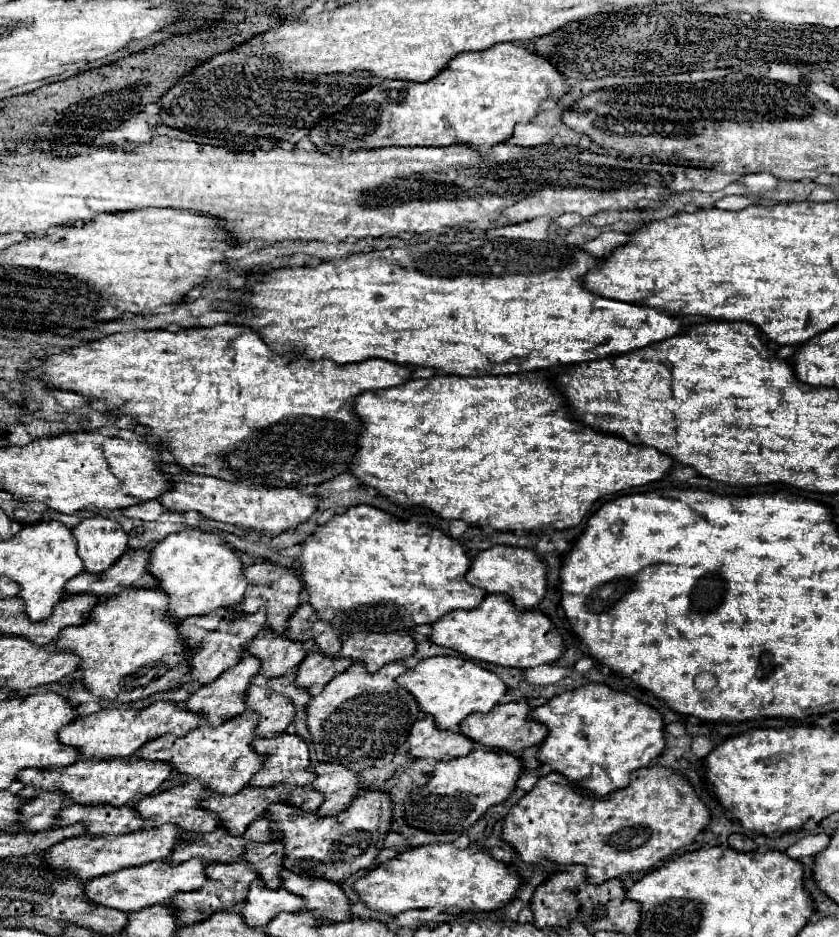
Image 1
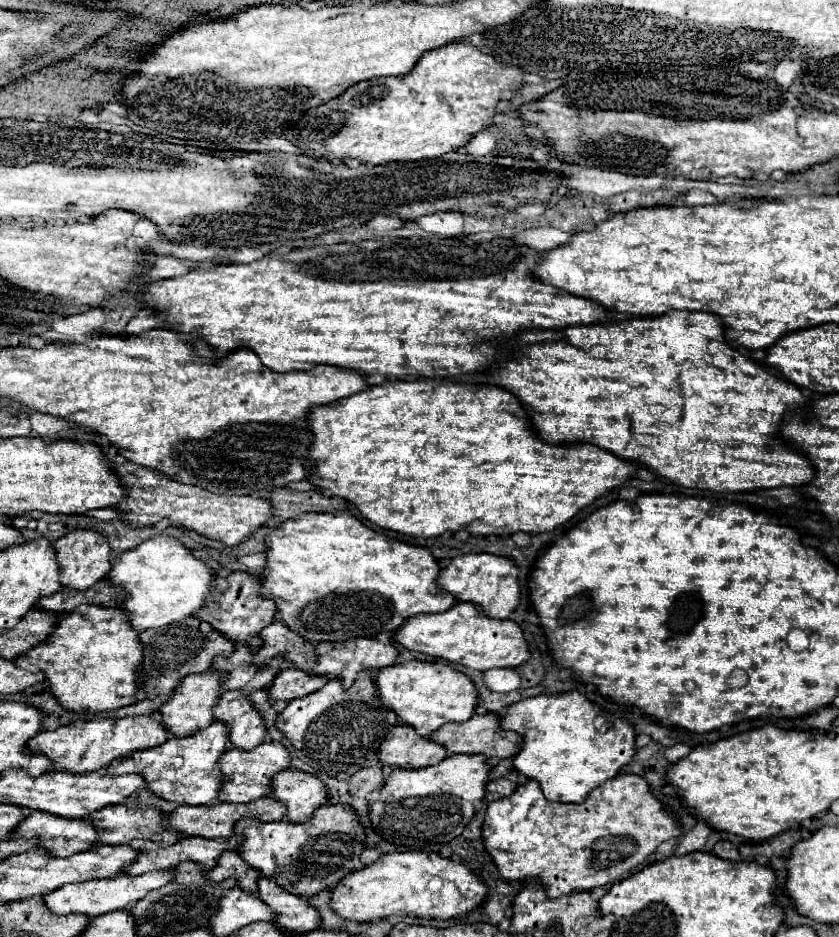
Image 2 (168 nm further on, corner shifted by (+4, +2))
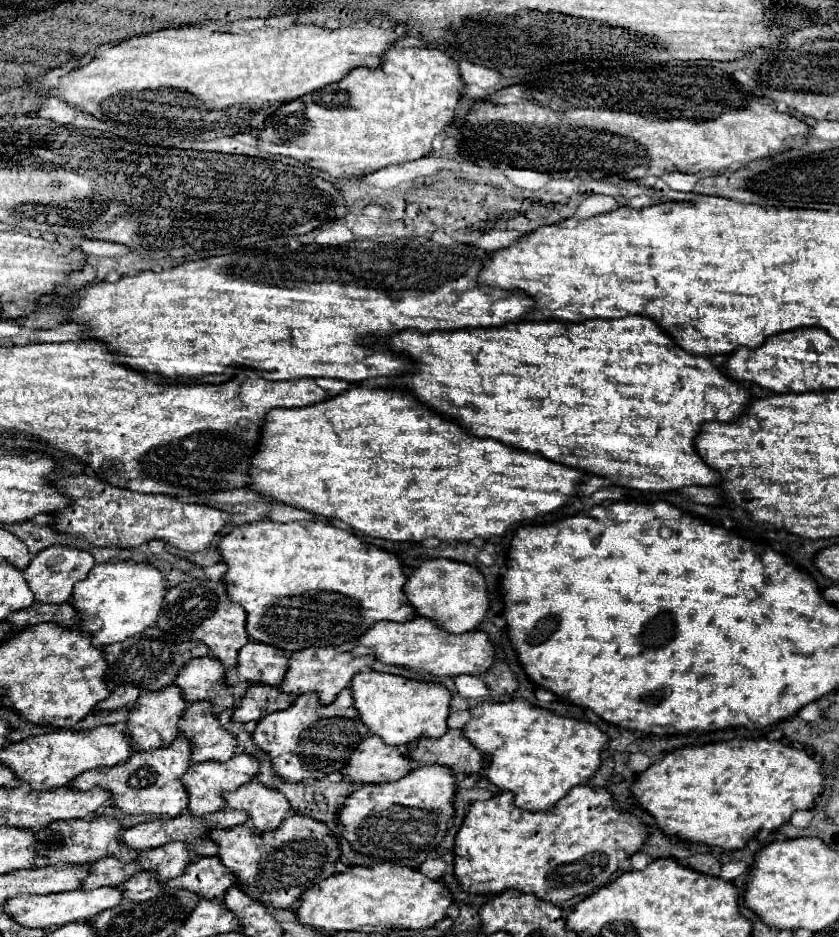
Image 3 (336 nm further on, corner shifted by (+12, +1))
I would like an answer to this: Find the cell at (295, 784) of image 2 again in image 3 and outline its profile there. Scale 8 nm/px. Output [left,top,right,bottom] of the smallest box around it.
[222,780,290,834]

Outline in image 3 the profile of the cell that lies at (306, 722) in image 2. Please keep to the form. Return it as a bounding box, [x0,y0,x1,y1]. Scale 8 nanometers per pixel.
[252,688,368,782]

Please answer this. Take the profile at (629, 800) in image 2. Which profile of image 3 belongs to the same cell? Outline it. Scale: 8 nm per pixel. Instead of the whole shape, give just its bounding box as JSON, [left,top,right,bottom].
[454,786,646,904]

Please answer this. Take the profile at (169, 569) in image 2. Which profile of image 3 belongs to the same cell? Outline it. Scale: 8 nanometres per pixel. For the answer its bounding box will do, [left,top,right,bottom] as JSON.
[72,562,166,648]

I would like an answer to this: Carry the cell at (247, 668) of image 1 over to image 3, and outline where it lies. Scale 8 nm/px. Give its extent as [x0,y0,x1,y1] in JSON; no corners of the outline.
[126,686,186,750]

